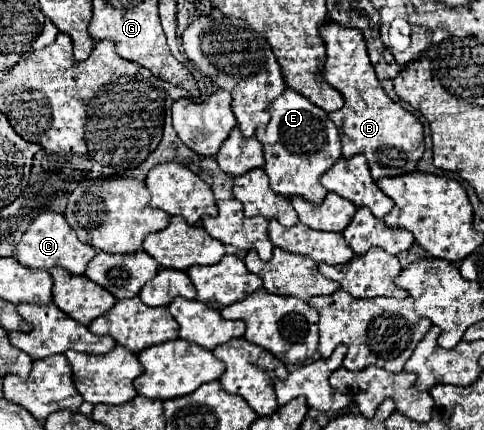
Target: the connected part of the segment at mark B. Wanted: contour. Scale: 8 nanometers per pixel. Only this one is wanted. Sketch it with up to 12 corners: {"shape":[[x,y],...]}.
{"shape":[[324,23],[328,113],[374,181],[416,171],[422,125],[384,93],[360,29]]}

